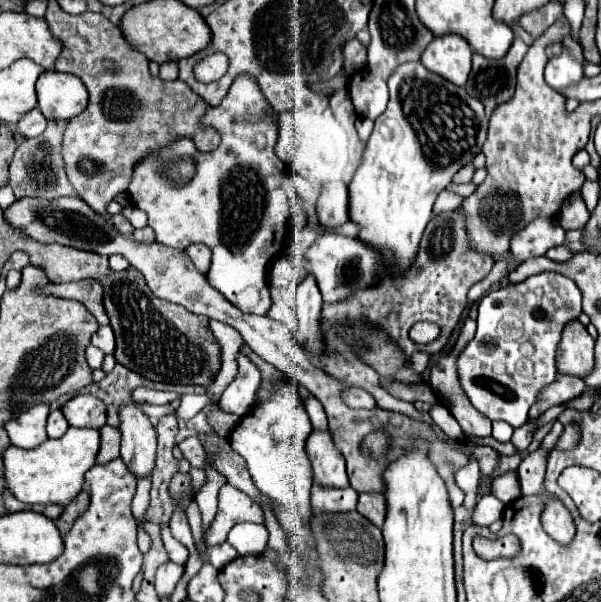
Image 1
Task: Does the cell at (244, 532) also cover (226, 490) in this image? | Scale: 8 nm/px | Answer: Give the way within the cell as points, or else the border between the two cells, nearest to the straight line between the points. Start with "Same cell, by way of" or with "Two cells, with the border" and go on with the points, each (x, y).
Two cells, with the border (227, 540), (229, 531), (231, 531), (231, 529), (236, 524), (246, 522), (263, 524)

